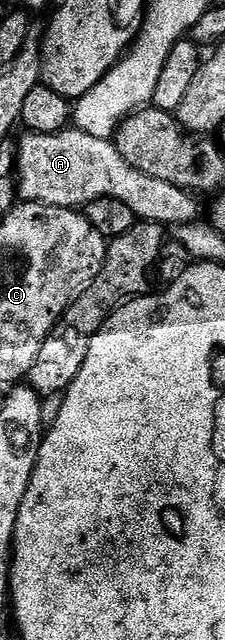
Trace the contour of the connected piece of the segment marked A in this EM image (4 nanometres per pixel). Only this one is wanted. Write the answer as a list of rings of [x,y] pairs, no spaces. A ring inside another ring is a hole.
[[[67,127],[60,133],[32,133],[23,132],[22,142],[19,140],[16,145],[16,193],[23,202],[35,201],[41,205],[55,205],[56,207],[64,207],[65,209],[78,209],[92,204],[93,201],[104,199],[118,199],[120,203],[125,203],[127,207],[132,207],[135,218],[143,221],[157,221],[163,227],[173,227],[176,225],[188,225],[199,220],[198,205],[195,194],[181,189],[179,185],[172,183],[164,183],[164,179],[152,179],[148,175],[144,175],[140,171],[136,171],[136,167],[132,167],[122,158],[120,151],[115,147],[113,140],[105,141],[104,139],[96,139],[96,135],[88,135],[84,131],[73,127]]]

